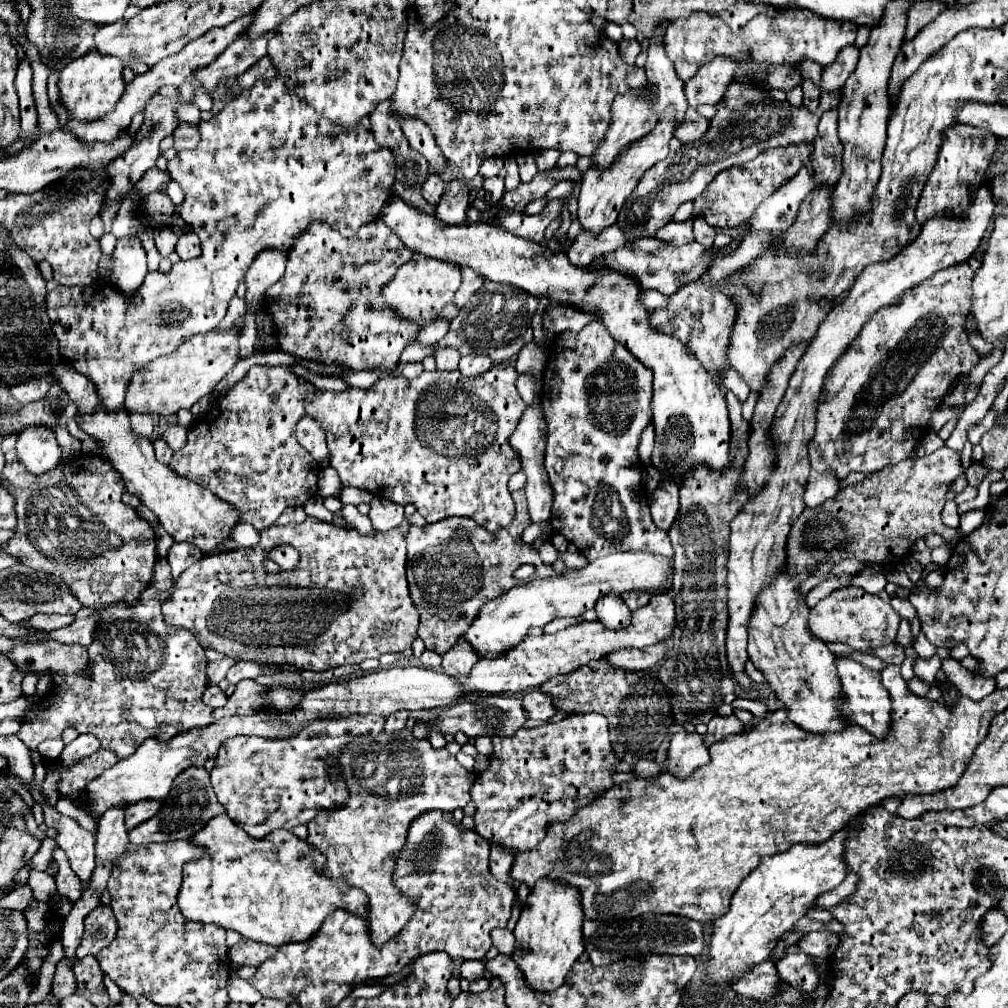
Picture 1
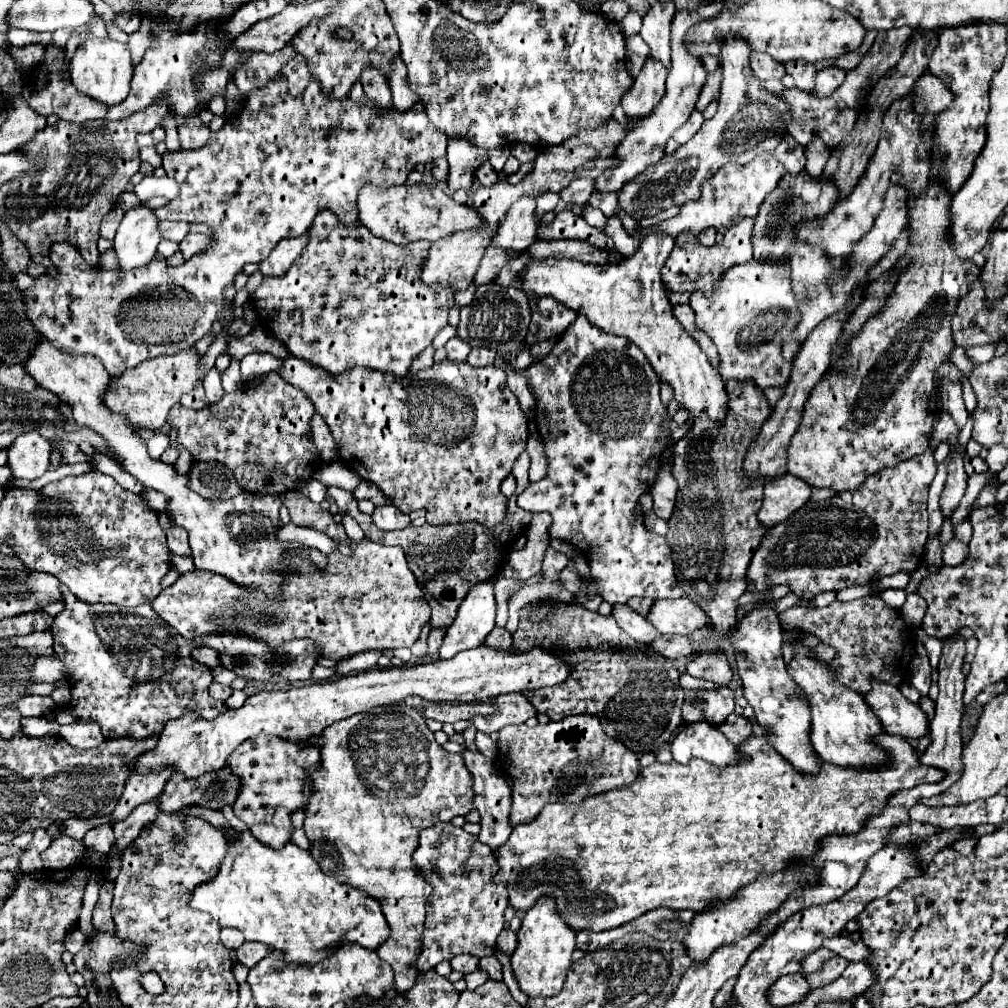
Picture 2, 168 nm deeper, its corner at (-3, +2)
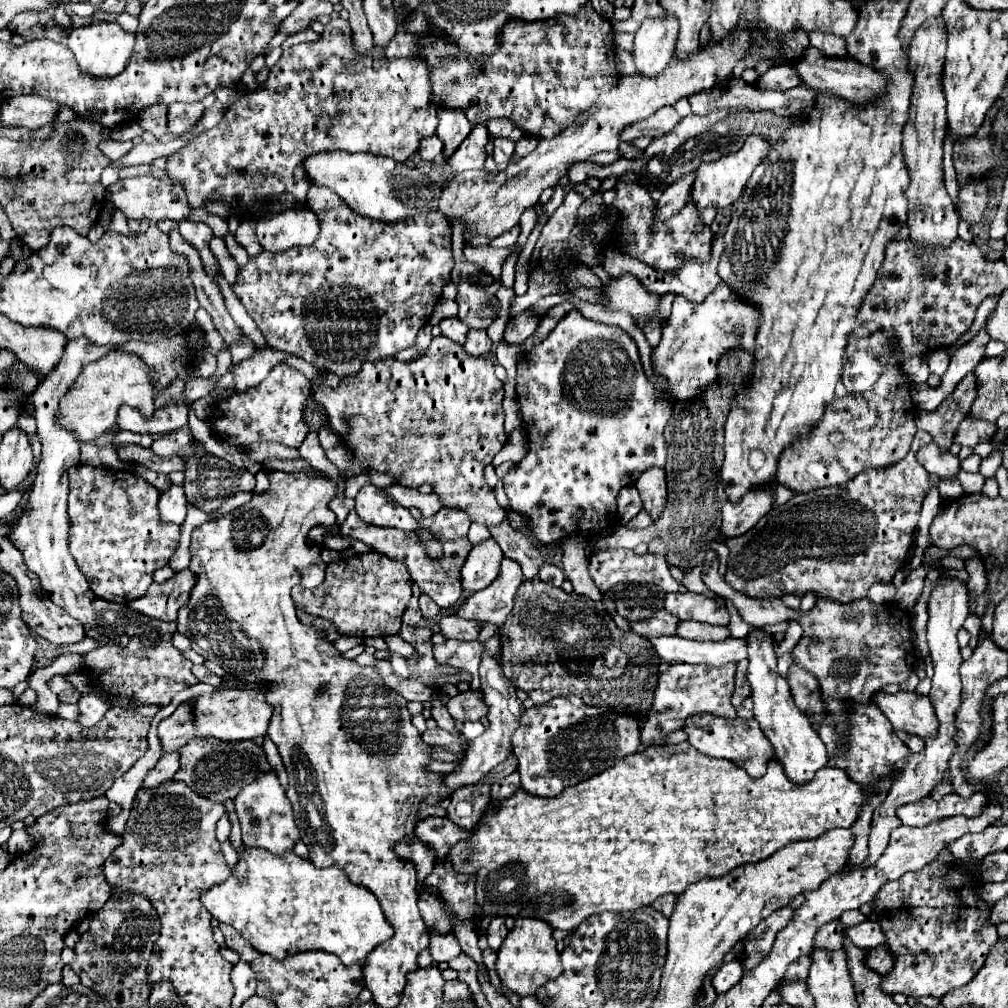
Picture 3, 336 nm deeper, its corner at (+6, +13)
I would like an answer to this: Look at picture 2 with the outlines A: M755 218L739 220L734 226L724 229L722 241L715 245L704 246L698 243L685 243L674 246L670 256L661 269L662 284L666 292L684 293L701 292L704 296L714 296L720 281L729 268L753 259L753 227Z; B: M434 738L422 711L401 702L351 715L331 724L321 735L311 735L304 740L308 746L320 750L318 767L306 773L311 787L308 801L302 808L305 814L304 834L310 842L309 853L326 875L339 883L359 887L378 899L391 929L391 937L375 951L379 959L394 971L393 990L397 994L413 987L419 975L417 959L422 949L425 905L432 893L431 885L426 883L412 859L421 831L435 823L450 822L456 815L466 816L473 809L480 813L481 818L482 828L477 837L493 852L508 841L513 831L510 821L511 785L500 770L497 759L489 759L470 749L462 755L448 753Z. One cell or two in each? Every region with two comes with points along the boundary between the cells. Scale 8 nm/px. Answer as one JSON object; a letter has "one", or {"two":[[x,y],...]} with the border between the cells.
{"A":"one","B":{"two":[[462,755],[463,762],[473,778],[473,804],[475,808]]}}

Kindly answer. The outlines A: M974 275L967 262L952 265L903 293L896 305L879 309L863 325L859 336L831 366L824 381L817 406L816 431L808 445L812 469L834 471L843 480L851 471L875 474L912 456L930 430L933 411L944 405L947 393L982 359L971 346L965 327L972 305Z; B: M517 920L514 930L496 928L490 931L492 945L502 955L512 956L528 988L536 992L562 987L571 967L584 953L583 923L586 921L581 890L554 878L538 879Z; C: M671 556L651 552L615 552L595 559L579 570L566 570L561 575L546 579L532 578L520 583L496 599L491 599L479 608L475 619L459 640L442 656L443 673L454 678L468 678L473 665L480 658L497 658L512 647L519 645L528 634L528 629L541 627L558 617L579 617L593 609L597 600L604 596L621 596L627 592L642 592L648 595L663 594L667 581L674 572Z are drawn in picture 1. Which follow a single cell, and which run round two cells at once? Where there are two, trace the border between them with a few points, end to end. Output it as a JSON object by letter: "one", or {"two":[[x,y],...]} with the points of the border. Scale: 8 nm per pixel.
{"A":"one","B":{"two":[[512,930],[515,938],[512,956]]},"C":{"two":[[461,636],[470,644],[473,652],[479,658]]}}

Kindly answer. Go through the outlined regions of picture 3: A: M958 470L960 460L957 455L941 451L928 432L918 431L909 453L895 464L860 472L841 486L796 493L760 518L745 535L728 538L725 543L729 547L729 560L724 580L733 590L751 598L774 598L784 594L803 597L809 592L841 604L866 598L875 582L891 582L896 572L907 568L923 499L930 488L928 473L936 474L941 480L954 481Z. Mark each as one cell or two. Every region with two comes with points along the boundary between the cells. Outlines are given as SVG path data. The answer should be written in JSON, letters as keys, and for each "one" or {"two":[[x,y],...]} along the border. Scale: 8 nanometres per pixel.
{"A":{"two":[[932,441],[923,445],[915,454],[916,459],[928,472]]}}

